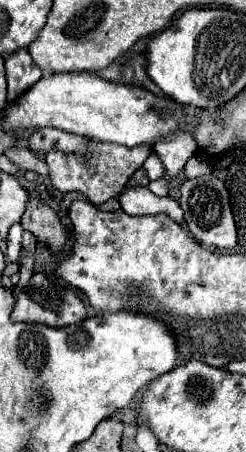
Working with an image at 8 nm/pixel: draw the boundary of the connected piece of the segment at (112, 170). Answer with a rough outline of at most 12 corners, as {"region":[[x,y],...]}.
{"region":[[89,140],[45,156],[53,188],[93,204],[121,194],[151,148]]}

